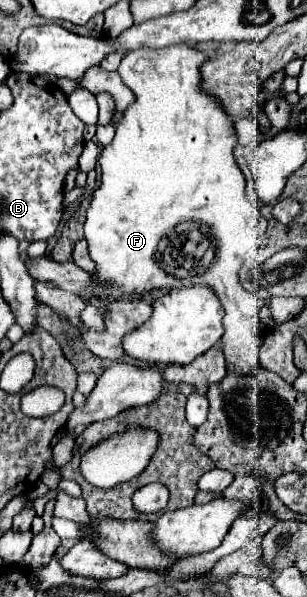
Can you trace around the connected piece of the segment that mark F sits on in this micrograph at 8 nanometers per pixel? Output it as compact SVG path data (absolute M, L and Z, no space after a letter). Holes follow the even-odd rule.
M178 43L178 45L170 45L170 47L162 47L162 49L146 49L146 47L142 47L142 49L130 51L130 53L124 57L124 61L122 61L120 67L118 67L118 73L120 73L124 85L126 85L130 91L136 93L136 101L126 107L126 113L122 115L120 123L116 125L116 137L114 137L114 141L112 141L110 145L106 145L106 147L102 149L102 153L100 153L100 159L98 159L98 161L100 161L100 169L102 169L102 183L100 183L100 187L92 193L92 205L90 205L88 215L86 215L84 233L86 233L86 241L88 241L88 245L90 245L90 257L92 257L92 259L96 261L96 265L98 265L98 269L96 269L96 279L98 279L100 283L110 283L110 293L94 293L94 295L100 297L100 299L108 299L108 301L112 301L112 299L124 299L130 291L150 291L150 289L164 289L164 287L168 287L168 289L174 289L174 287L176 287L176 289L178 289L178 287L190 287L190 285L210 285L212 289L216 289L216 293L220 295L218 299L224 303L224 311L226 311L226 315L224 315L224 329L226 329L226 331L224 331L224 335L222 335L222 351L224 351L224 355L226 355L226 367L228 367L228 371L232 371L232 373L236 373L236 375L250 375L250 373L256 373L258 367L260 367L260 365L258 365L258 347L260 347L262 331L254 325L254 317L258 317L258 311L260 311L260 307L262 307L264 303L262 303L254 293L246 293L246 291L242 289L242 285L240 285L240 281L238 281L238 271L240 271L240 267L242 267L242 263L244 263L244 257L246 257L250 245L256 245L256 241L258 241L258 237L260 237L260 219L262 219L262 213L260 213L258 205L252 205L252 203L246 199L246 191L244 191L246 179L244 179L240 167L238 167L236 161L234 161L234 153L232 153L232 151L234 151L234 145L238 143L238 135L236 135L232 117L222 109L222 105L218 105L218 101L214 101L214 97L210 97L210 93L206 93L206 91L202 89L200 67L202 67L204 63L206 63L206 55L204 55L202 51L198 51L196 47L188 45L188 43ZM184 221L202 221L202 223L206 223L206 225L210 227L212 235L216 237L216 257L214 257L212 265L210 265L204 273L172 273L172 269L166 271L166 265L160 265L160 261L158 261L158 257L156 257L156 253L158 253L158 241L164 239L164 237L168 237L168 235L174 231L174 227L180 225L180 223L184 223Z

